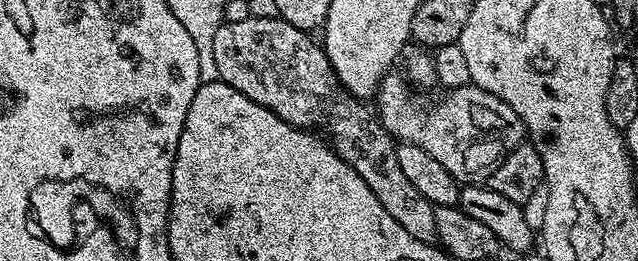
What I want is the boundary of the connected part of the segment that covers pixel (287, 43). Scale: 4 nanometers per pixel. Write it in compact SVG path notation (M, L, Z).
M250 16L244 19L244 23L223 23L212 39L212 55L216 59L218 80L228 87L236 87L240 95L252 99L252 103L260 103L260 107L284 119L284 123L294 125L297 129L321 131L334 153L344 159L347 169L352 170L355 177L359 177L362 182L368 183L370 192L374 193L378 202L384 206L386 216L391 217L394 224L399 225L402 232L407 233L411 239L434 245L438 240L434 214L436 206L424 199L424 195L420 195L416 187L412 187L412 182L404 175L400 163L396 160L398 145L395 138L382 126L371 106L370 109L366 106L369 104L350 96L349 92L339 85L338 75L325 48L319 42L317 45L310 37L313 36L307 30L292 27L292 23L283 21L279 16L272 19Z

